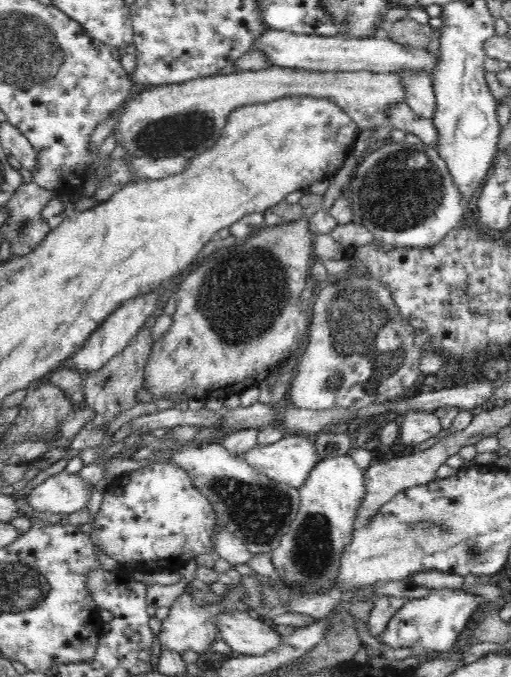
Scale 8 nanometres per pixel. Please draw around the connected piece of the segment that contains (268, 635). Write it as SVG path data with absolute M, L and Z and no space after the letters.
M224 613L218 617L219 638L222 638L231 648L235 656L264 656L265 654L277 651L287 637L282 636L270 622L252 618L250 613Z

